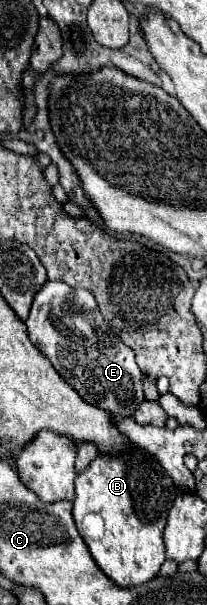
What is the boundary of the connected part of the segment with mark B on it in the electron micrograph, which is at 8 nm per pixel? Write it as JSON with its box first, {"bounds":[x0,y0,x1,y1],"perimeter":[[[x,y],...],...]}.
{"bounds":[73,445,179,587],"perimeter":[[[129,445],[119,455],[103,455],[99,453],[89,467],[85,467],[75,477],[75,499],[73,499],[73,517],[81,537],[85,539],[95,563],[101,571],[119,587],[135,587],[139,583],[151,581],[163,561],[165,561],[165,543],[163,529],[167,523],[167,513],[177,497],[179,489],[167,471],[159,465],[159,461],[137,445]]]}

